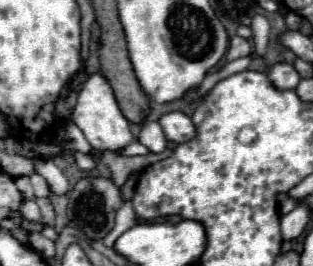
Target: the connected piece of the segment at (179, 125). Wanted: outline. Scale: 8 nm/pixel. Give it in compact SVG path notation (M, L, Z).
M166 113L158 119L158 123L162 125L166 139L172 143L190 141L196 135L194 123L186 113Z

